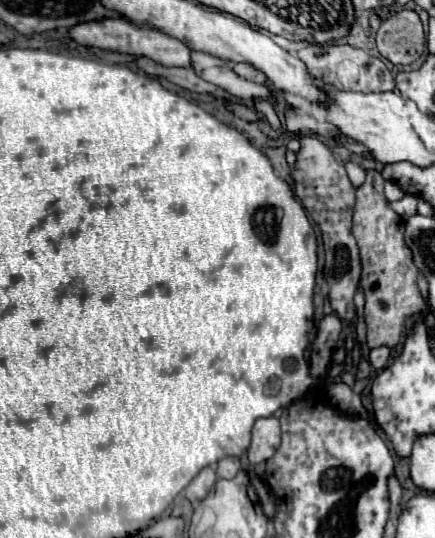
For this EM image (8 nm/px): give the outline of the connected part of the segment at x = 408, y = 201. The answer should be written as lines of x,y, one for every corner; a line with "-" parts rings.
404,194
402,200
394,202
392,204
392,210
398,212
402,218
410,218
416,214
416,204
418,204
418,198
412,196
412,194

